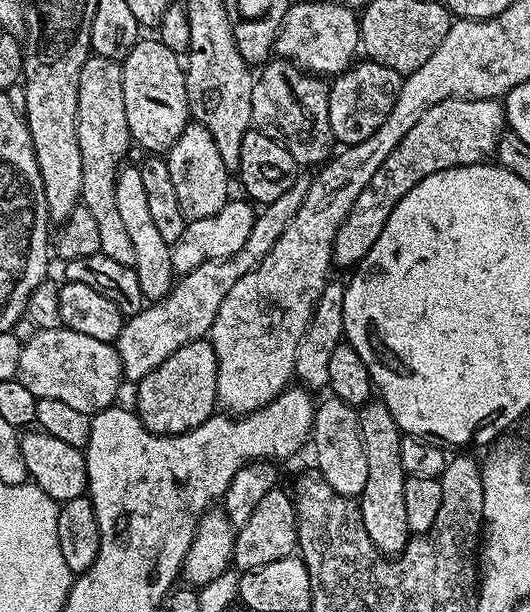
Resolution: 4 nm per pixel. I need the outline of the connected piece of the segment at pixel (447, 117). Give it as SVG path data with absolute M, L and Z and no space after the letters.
M445 99L432 105L432 109L428 109L412 129L408 129L404 141L388 153L388 161L384 161L384 165L376 169L372 181L364 185L364 193L356 197L356 205L352 205L336 233L333 262L347 269L357 267L368 249L376 245L376 237L380 237L392 209L396 209L404 193L424 181L424 177L432 177L432 173L489 160L498 150L498 140L502 138L505 127L506 112L496 99Z

